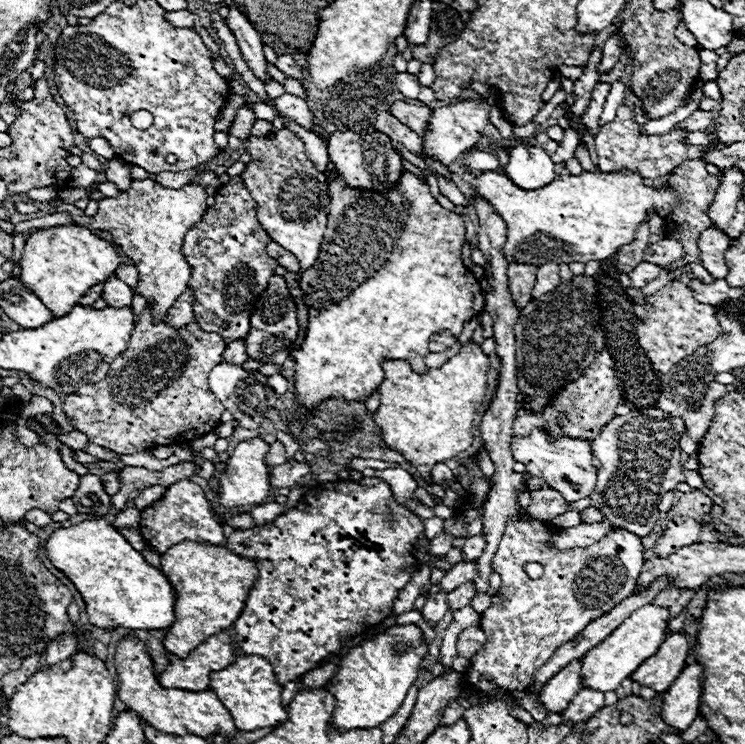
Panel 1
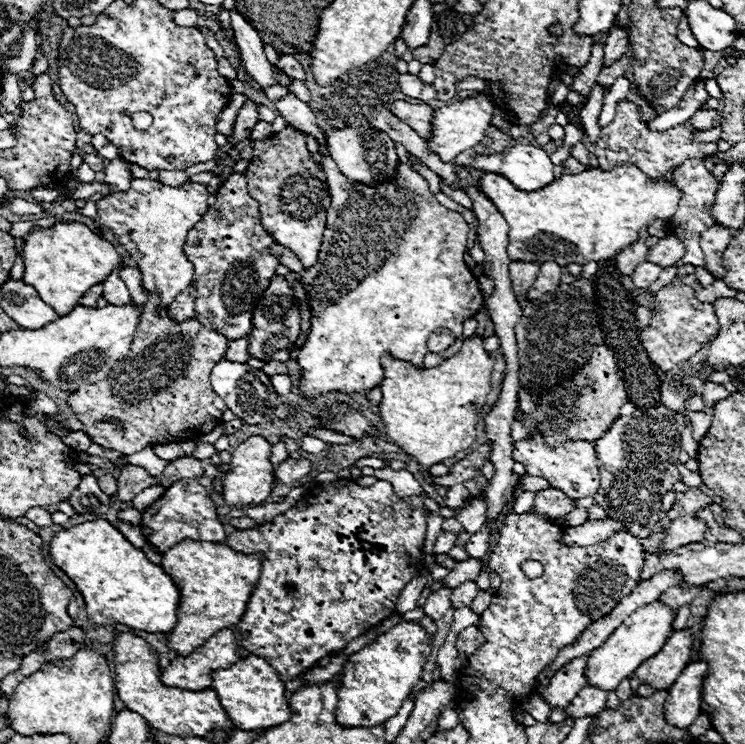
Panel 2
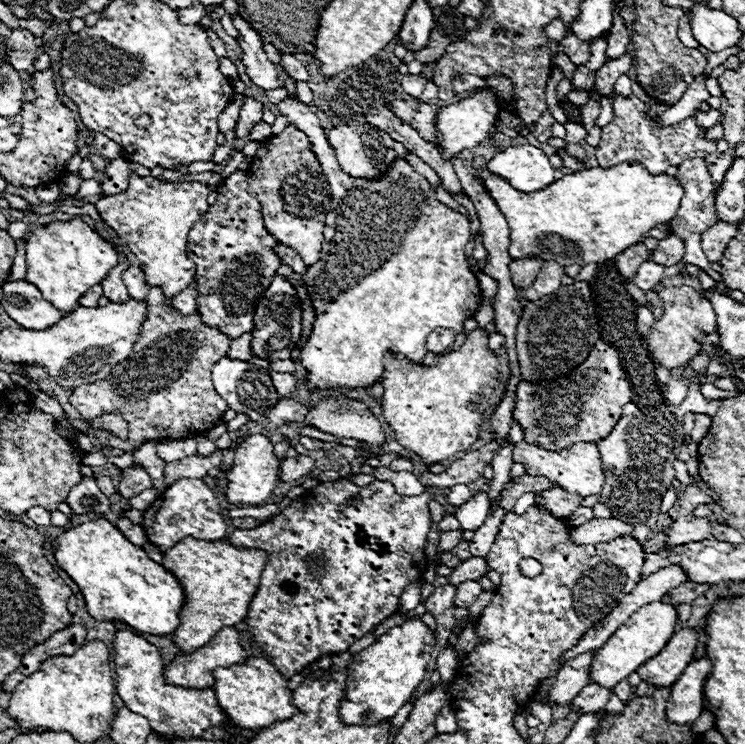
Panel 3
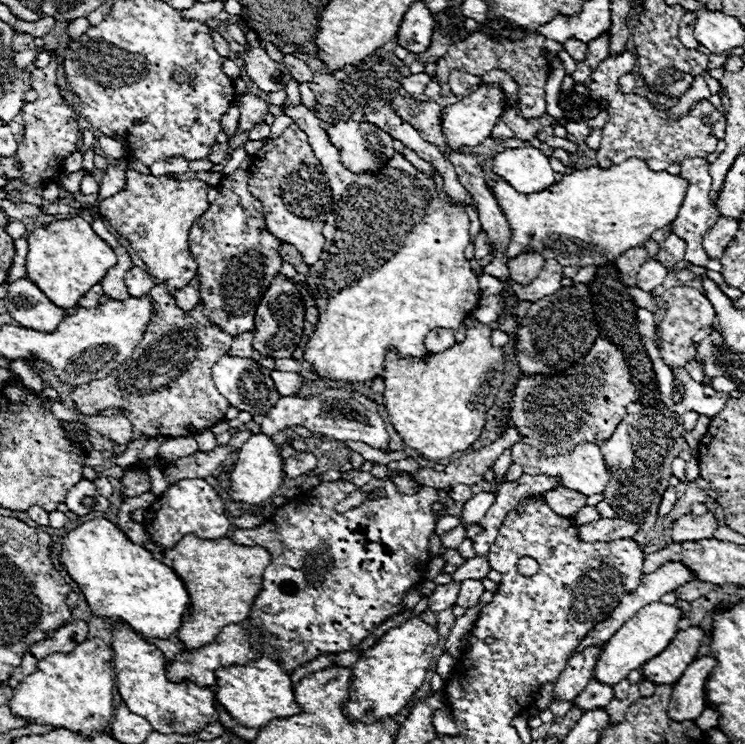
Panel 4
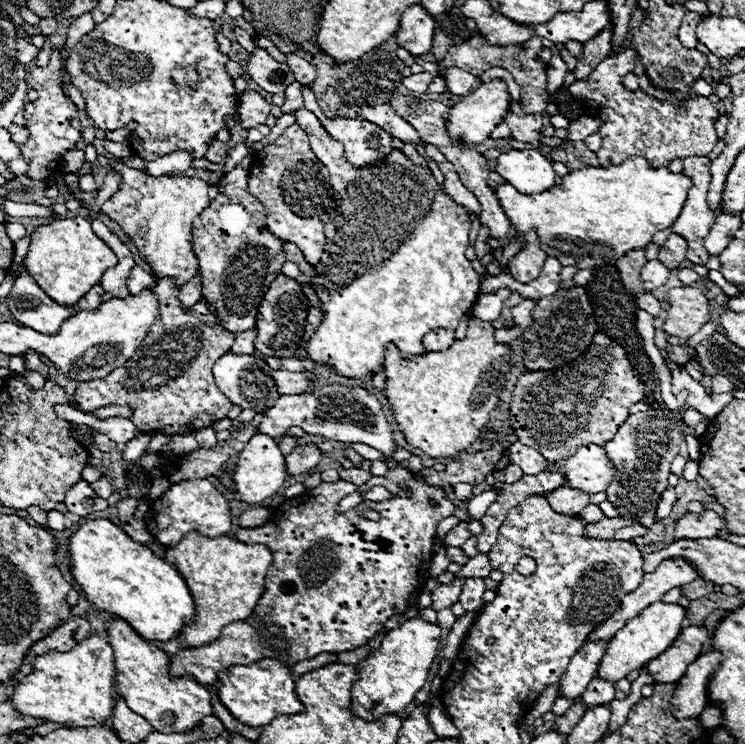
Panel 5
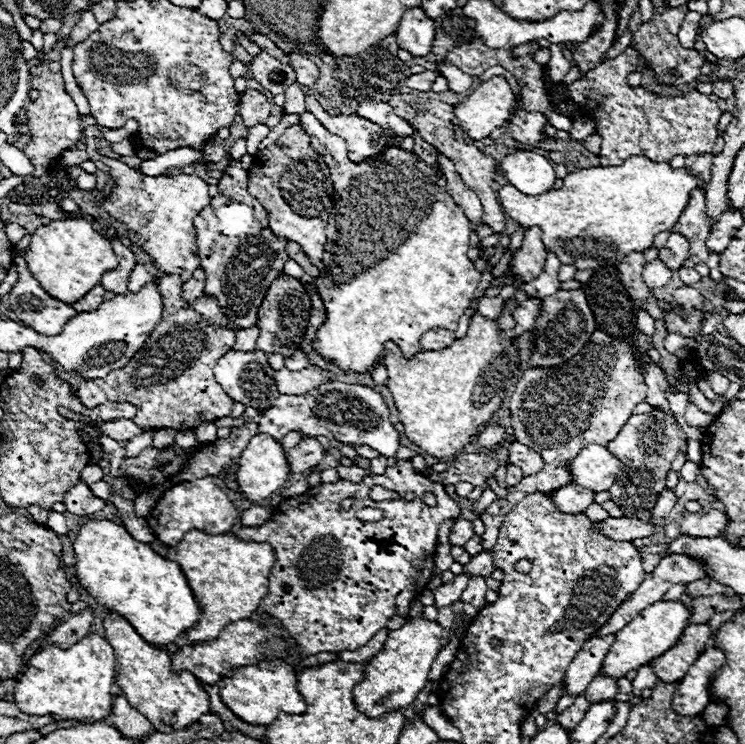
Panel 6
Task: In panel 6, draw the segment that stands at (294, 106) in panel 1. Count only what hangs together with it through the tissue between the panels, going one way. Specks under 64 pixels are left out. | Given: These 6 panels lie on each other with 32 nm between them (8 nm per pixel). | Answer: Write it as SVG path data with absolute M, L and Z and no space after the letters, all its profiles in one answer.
M310 112L300 114L300 126L308 132L312 146L324 154L336 196L340 198L328 216L326 256L318 264L320 276L316 278L328 320L318 328L318 338L312 348L326 360L336 360L346 372L366 372L384 352L386 340L396 342L402 354L414 356L422 350L420 338L424 332L432 328L456 330L460 316L474 300L482 274L468 258L468 218L448 194L444 176L438 178L430 164L398 146L388 146L378 156L356 164L348 158L346 142L328 132Z

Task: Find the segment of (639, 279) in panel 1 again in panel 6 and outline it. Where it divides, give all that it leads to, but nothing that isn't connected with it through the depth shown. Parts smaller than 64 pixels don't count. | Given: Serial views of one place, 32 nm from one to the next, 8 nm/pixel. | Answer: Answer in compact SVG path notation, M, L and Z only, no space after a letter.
M652 260L644 266L642 270L642 278L648 286L652 288L660 288L660 286L666 286L670 280L672 280L672 270L662 262L662 260Z

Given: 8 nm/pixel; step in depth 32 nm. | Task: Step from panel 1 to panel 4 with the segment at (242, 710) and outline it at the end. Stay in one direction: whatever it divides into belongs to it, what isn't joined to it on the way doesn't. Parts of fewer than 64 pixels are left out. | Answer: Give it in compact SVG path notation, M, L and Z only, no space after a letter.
M264 658L254 660L248 666L230 666L216 672L216 698L230 712L230 716L248 728L262 728L274 718L286 718L302 712L294 698L290 676L278 666L278 662Z

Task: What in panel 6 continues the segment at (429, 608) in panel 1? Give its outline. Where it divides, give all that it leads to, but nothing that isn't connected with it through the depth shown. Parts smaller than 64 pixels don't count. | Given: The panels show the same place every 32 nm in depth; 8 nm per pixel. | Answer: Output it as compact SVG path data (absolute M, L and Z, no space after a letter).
M458 574L452 582L438 586L438 588L434 590L434 600L436 600L434 606L436 606L436 608L442 608L442 606L450 606L450 604L454 604L456 600L460 600L464 588L468 586L468 580L470 580L468 574Z

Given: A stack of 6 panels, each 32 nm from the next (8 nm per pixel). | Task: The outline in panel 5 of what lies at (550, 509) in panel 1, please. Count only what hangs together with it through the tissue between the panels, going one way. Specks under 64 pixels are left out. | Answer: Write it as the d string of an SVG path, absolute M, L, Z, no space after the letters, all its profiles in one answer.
M568 486L556 488L556 492L548 492L546 498L552 504L552 508L562 514L578 514L582 508L590 504L588 492L582 492L578 488L568 488Z

